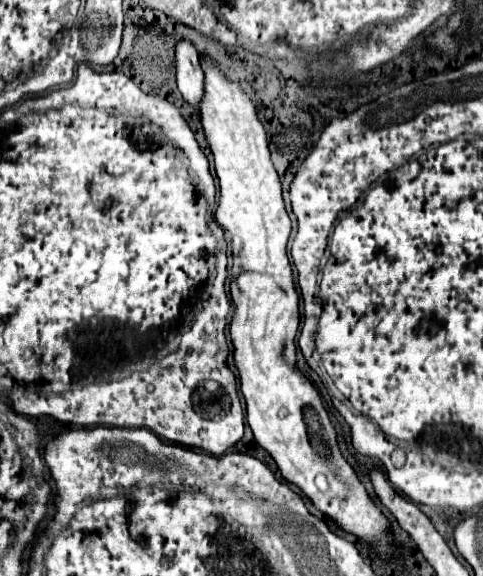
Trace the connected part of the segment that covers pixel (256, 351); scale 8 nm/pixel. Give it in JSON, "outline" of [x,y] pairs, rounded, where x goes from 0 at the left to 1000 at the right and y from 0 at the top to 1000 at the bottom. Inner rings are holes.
{"outline":[[[416,102],[424,123],[424,168],[416,175],[416,217],[429,234],[429,248],[441,266],[445,300],[453,307],[453,359],[445,370],[449,387],[478,408],[482,429],[482,464],[478,464],[478,523],[487,533],[478,557],[478,592],[482,620],[499,658],[499,682],[507,689],[511,734],[524,745],[528,766],[557,783],[569,797],[586,832],[615,842],[644,873],[677,898],[698,905],[698,911],[764,943],[781,946],[781,960],[793,970],[818,964],[805,932],[805,905],[776,880],[772,866],[760,859],[756,845],[743,839],[731,811],[710,797],[698,776],[698,752],[681,731],[669,696],[644,661],[611,637],[611,582],[619,571],[619,512],[607,495],[607,474],[594,450],[594,418],[602,408],[602,380],[590,366],[582,342],[578,304],[557,276],[553,234],[532,203],[528,182],[511,161],[462,134],[458,123],[441,116],[433,102]]]}

